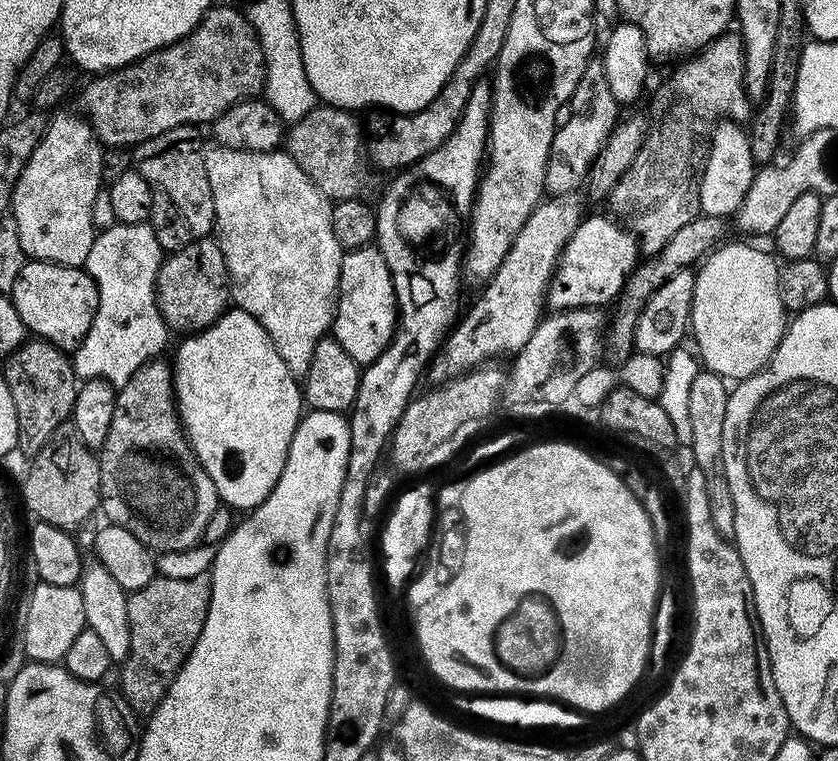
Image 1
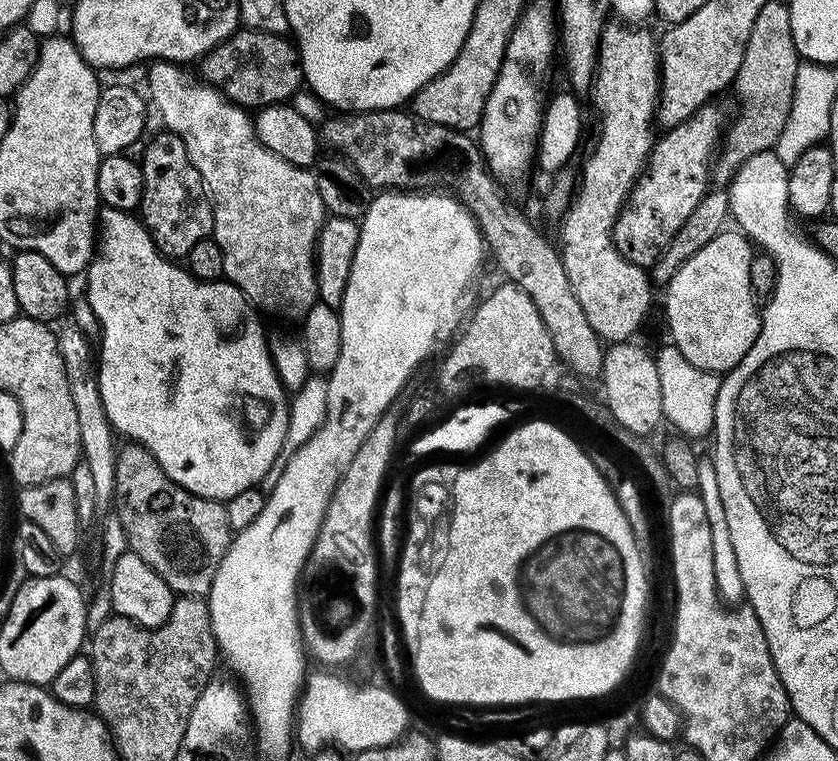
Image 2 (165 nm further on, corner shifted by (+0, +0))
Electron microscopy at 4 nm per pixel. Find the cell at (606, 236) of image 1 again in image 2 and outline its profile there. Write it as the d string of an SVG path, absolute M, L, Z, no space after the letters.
M716 102L703 104L690 118L686 118L678 126L667 129L652 146L652 152L646 161L646 166L632 191L628 195L624 207L620 211L612 232L617 250L634 265L650 268L656 259L665 252L678 230L682 230L686 218L698 202L710 191L710 165L714 160L714 153L721 147L722 137L726 132L724 112Z

